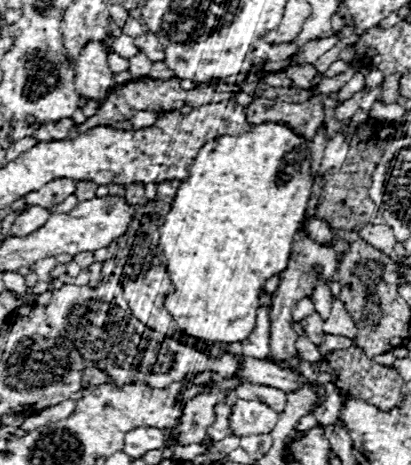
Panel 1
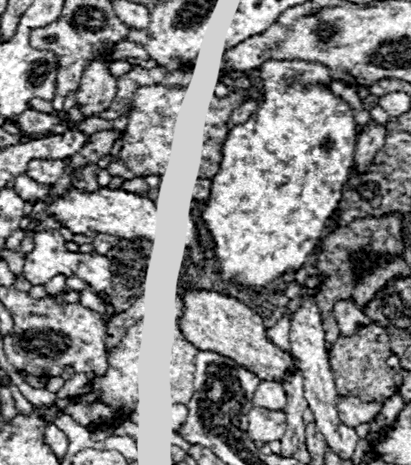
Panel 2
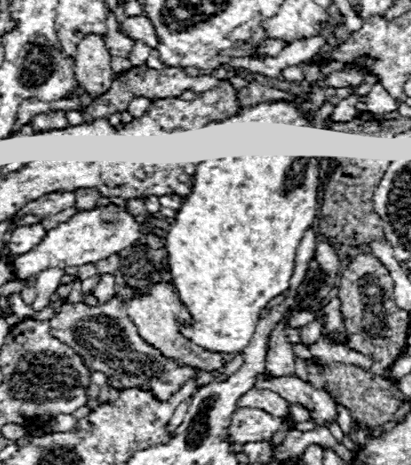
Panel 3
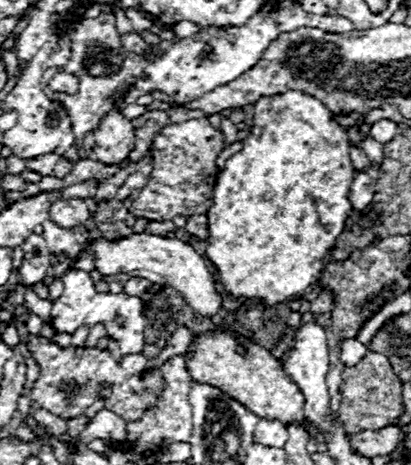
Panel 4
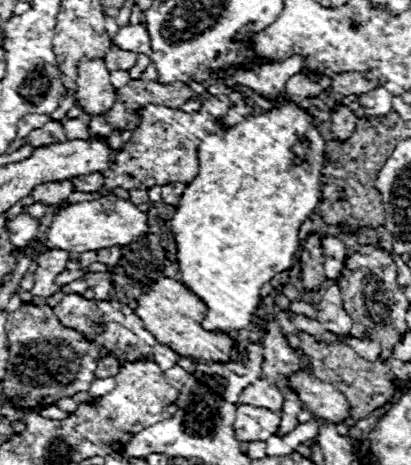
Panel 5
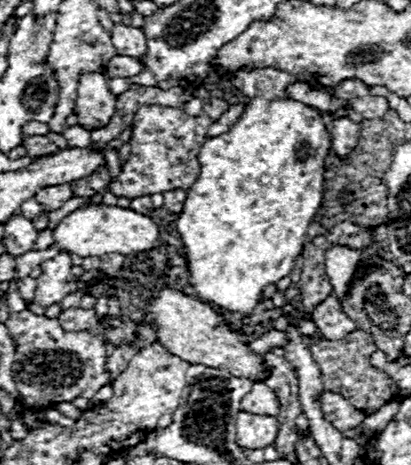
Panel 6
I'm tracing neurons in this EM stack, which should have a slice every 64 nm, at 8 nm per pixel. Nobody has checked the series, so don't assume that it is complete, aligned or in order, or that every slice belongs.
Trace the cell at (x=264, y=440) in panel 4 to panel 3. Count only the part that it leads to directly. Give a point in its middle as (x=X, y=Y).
(x=271, y=403)

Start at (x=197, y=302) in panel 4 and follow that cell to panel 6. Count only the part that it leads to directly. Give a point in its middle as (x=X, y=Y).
(x=92, y=232)

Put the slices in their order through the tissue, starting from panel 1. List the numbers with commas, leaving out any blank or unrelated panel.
1, 3, 5, 6, 2, 4

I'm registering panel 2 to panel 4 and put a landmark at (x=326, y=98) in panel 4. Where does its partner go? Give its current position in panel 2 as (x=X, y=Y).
(x=338, y=67)

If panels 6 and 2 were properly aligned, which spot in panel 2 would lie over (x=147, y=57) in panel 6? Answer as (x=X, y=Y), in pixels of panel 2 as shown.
(x=152, y=39)

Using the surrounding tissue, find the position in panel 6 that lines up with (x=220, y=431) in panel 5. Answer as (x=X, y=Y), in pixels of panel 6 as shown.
(x=221, y=436)

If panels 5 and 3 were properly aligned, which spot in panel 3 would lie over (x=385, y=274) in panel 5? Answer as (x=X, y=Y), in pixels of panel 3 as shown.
(x=385, y=285)

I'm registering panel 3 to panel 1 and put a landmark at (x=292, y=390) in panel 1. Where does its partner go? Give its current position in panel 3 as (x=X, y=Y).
(x=292, y=398)

